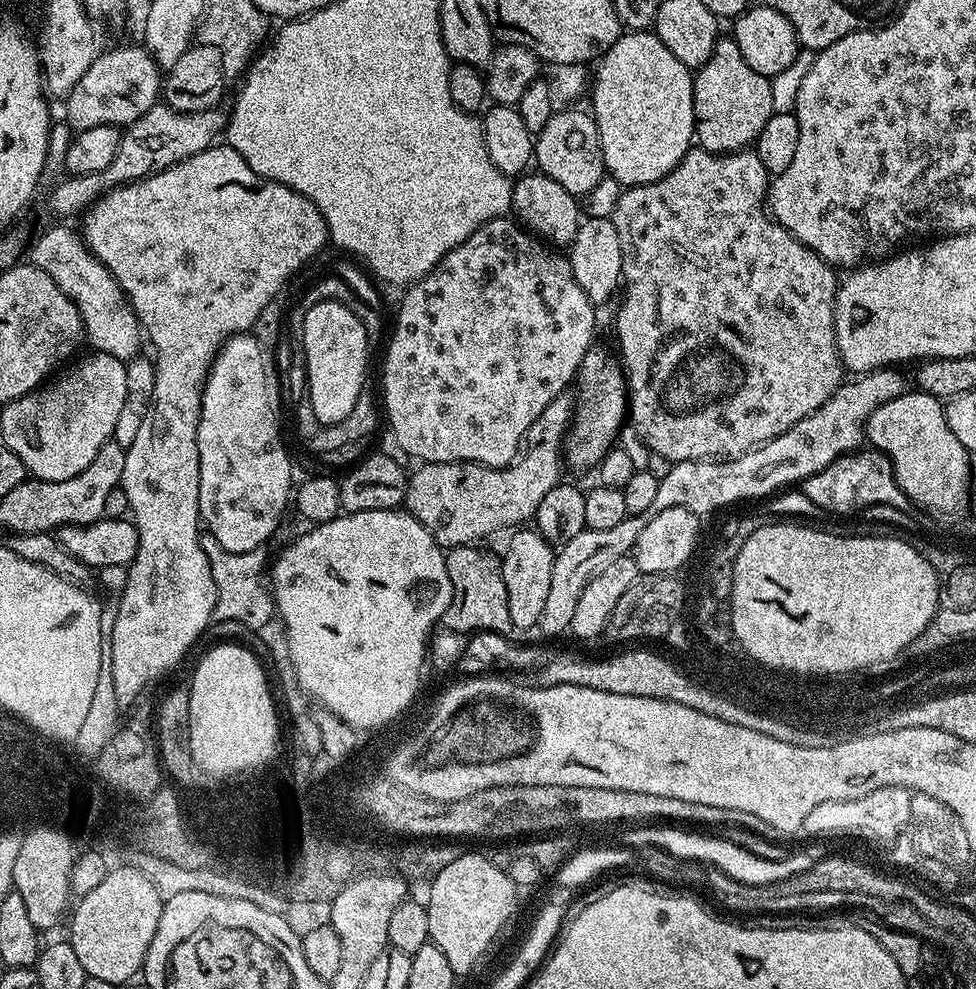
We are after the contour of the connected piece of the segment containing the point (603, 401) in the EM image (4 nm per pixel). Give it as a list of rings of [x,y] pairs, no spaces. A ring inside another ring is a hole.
[[[593,346],[588,349],[588,352],[584,357],[582,358],[582,362],[580,363],[580,370],[578,373],[578,385],[580,384],[580,396],[578,392],[578,399],[575,401],[574,404],[574,415],[572,417],[571,425],[568,429],[568,434],[566,437],[566,464],[568,467],[568,464],[572,468],[592,468],[595,469],[597,465],[600,463],[600,459],[606,453],[613,448],[613,446],[617,443],[616,435],[620,432],[620,427],[625,427],[626,424],[626,413],[628,412],[628,386],[626,383],[626,377],[624,375],[624,370],[621,364],[621,361],[619,359],[613,358],[611,360],[610,357],[608,357],[608,352],[604,348],[599,348],[599,346]]]

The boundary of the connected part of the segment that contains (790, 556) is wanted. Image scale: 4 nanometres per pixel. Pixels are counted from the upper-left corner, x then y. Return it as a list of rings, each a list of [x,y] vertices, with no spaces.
[[[776,522],[780,524],[763,523],[757,530],[752,540],[747,540],[744,552],[740,555],[737,564],[736,588],[735,588],[735,619],[736,630],[741,640],[751,649],[760,660],[770,664],[784,665],[785,668],[808,669],[816,672],[839,671],[841,669],[860,667],[876,660],[887,662],[896,649],[900,649],[905,641],[911,640],[912,636],[923,627],[924,621],[932,612],[933,600],[936,588],[932,572],[924,564],[919,550],[913,544],[902,542],[898,538],[889,536],[835,536],[832,532],[823,532],[820,528],[803,528],[800,522]]]

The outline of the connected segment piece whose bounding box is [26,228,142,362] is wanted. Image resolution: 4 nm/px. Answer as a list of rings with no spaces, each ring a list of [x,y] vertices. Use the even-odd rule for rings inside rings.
[[[48,228],[36,241],[31,241],[26,256],[38,270],[50,274],[58,290],[78,306],[87,343],[92,343],[96,352],[108,352],[119,360],[131,361],[131,356],[140,348],[140,340],[142,344],[141,322],[114,274],[106,270],[83,239],[68,228]]]

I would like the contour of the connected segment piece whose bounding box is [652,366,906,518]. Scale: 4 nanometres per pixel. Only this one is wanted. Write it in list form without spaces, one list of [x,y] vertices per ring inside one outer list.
[[[896,366],[875,368],[872,372],[857,375],[852,381],[849,379],[841,383],[839,390],[829,400],[822,402],[814,414],[806,414],[806,418],[794,422],[790,430],[767,440],[756,448],[756,454],[748,453],[748,458],[742,458],[734,470],[731,458],[675,461],[669,473],[660,478],[652,512],[685,508],[704,518],[707,512],[716,512],[727,504],[752,500],[755,496],[768,498],[777,490],[799,485],[808,476],[818,474],[824,467],[830,466],[843,454],[853,453],[861,447],[870,414],[874,414],[878,406],[898,398],[906,391],[904,376],[900,371]]]

